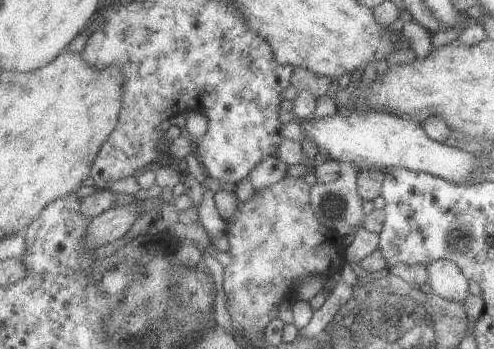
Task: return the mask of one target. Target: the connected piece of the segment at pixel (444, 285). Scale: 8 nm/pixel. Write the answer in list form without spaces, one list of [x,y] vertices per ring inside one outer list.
[[[439,259],[430,262],[425,268],[428,274],[427,283],[432,288],[431,292],[437,296],[457,303],[469,296],[468,280],[454,262]]]

